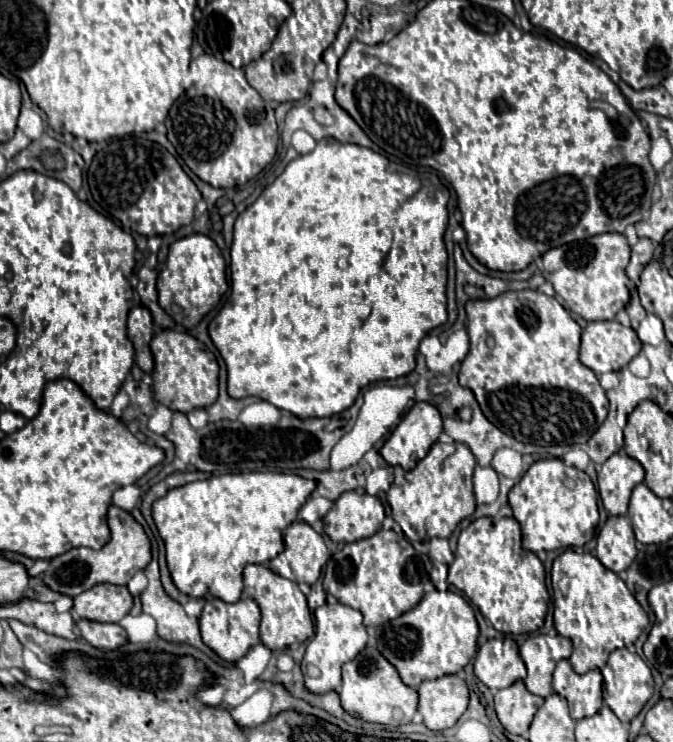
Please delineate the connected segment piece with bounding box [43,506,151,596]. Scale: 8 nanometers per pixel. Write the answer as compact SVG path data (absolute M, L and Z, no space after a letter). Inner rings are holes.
M109 508L109 528L111 540L101 550L91 548L71 548L69 552L51 560L49 570L45 572L45 584L61 594L77 596L95 584L127 584L137 570L143 570L151 560L151 542L143 530L143 526L123 508Z

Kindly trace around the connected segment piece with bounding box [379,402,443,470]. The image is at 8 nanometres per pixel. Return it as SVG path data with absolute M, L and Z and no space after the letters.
M417 402L385 440L379 454L389 466L413 470L415 464L427 456L441 432L443 418L439 410L427 402Z

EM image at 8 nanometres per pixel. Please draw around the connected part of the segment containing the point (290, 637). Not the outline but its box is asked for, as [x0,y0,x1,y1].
[243,564,315,650]

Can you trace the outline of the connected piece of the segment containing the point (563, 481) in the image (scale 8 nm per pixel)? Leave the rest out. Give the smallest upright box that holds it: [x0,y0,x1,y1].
[509,458,599,552]

